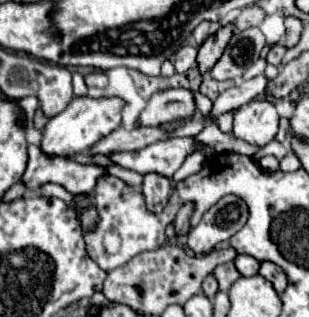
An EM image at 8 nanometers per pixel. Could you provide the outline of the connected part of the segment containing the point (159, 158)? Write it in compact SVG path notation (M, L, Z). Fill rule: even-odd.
M169 137L165 141L147 145L139 151L115 153L111 155L111 159L117 165L125 169L133 169L141 175L159 173L171 179L173 173L183 165L183 161L195 151L203 151L203 145L199 145L195 137Z

